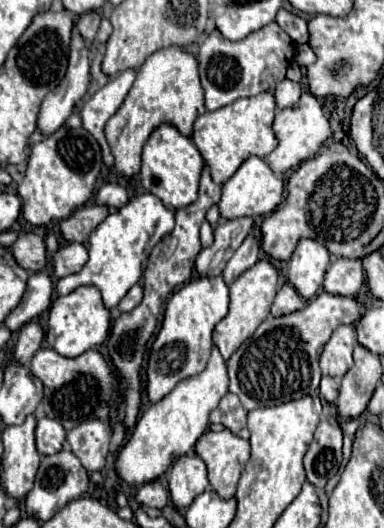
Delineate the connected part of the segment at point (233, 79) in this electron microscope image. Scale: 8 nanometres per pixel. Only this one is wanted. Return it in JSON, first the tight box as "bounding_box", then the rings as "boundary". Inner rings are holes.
{"bounding_box":[198,22,294,110],"boundary":[[[276,22],[252,32],[248,38],[230,42],[218,30],[212,30],[198,52],[198,70],[200,82],[206,94],[206,108],[218,110],[232,104],[238,98],[256,96],[268,92],[286,76],[286,68],[294,58],[294,42],[290,36],[280,30]]]}

